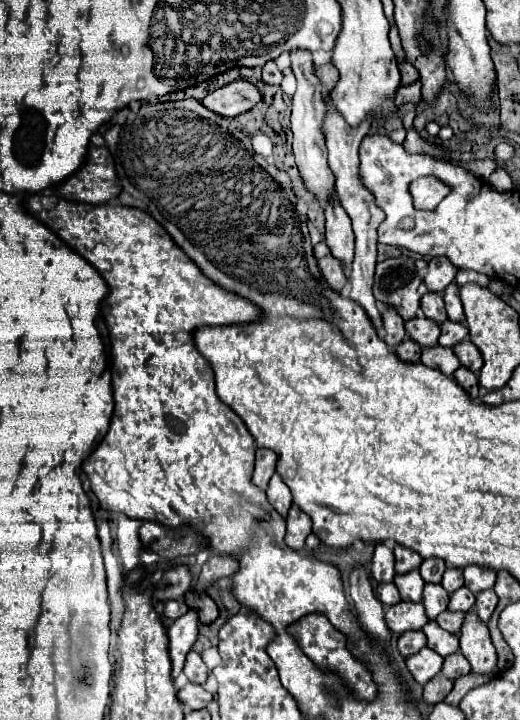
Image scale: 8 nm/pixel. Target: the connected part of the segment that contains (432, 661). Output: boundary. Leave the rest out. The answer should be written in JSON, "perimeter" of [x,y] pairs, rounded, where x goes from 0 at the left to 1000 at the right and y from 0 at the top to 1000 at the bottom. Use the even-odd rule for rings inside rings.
{"perimeter":[[[821,897],[783,914],[783,928],[806,950],[821,950],[833,939],[840,939],[848,933],[848,925],[852,925],[852,911],[844,911],[837,903]]]}

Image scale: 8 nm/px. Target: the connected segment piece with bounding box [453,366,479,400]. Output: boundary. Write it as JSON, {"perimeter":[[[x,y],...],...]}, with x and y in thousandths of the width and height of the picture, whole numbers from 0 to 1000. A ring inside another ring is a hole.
{"perimeter":[[[879,511],[875,519],[871,519],[871,528],[902,547],[906,556],[917,553],[917,542],[921,542],[921,531],[917,531],[917,522],[910,517],[898,517],[898,511]]]}

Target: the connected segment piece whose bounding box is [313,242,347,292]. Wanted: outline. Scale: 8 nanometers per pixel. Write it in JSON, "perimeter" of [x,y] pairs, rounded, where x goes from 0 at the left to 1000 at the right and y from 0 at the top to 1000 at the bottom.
{"perimeter":[[[613,336],[606,344],[606,358],[610,358],[610,369],[625,386],[625,392],[633,394],[633,400],[640,406],[656,406],[660,397],[667,394],[667,386],[663,386],[663,378],[660,378],[660,367],[652,367],[652,361],[644,361],[637,356],[637,350],[629,350],[629,339]]]}

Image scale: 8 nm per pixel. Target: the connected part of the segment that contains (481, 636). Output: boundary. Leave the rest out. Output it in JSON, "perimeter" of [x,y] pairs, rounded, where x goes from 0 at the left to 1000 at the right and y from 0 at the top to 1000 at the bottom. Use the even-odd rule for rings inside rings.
{"perimeter":[[[913,844],[894,853],[894,864],[887,869],[887,908],[902,917],[910,933],[921,936],[952,936],[956,933],[956,908],[944,894],[940,872],[933,864],[913,856]]]}

